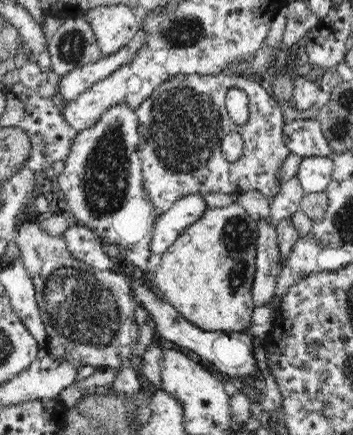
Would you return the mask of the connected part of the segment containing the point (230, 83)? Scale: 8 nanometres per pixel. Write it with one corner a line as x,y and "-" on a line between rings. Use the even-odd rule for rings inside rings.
227,73
217,75
175,75
163,81
161,85
135,110
138,115
139,134
142,144
139,145
139,155
142,161
142,177
144,188
151,198
157,213
165,213
179,198
191,194
204,193
235,193
242,194
249,190
259,190
272,198
279,193
283,181
280,181
278,171
290,149
283,141
283,126
286,118
281,112
279,101
265,90
262,78
-
231,88
245,91
249,98
249,117
246,125
233,123
228,114
225,98
-
235,131
243,137
244,150
237,161
229,162
222,157
222,140

